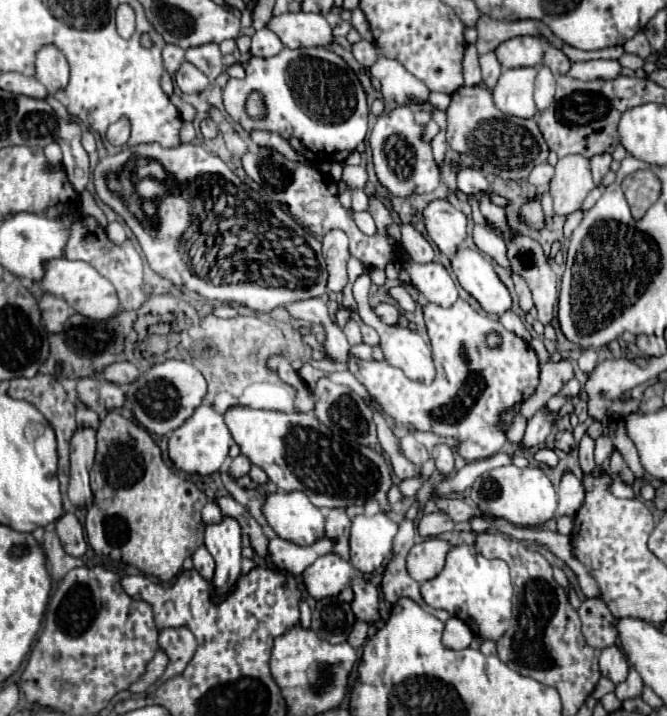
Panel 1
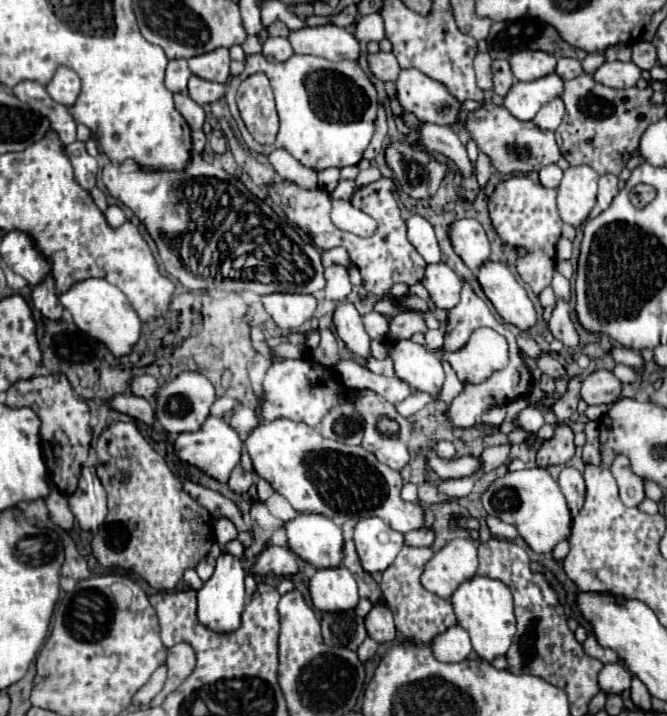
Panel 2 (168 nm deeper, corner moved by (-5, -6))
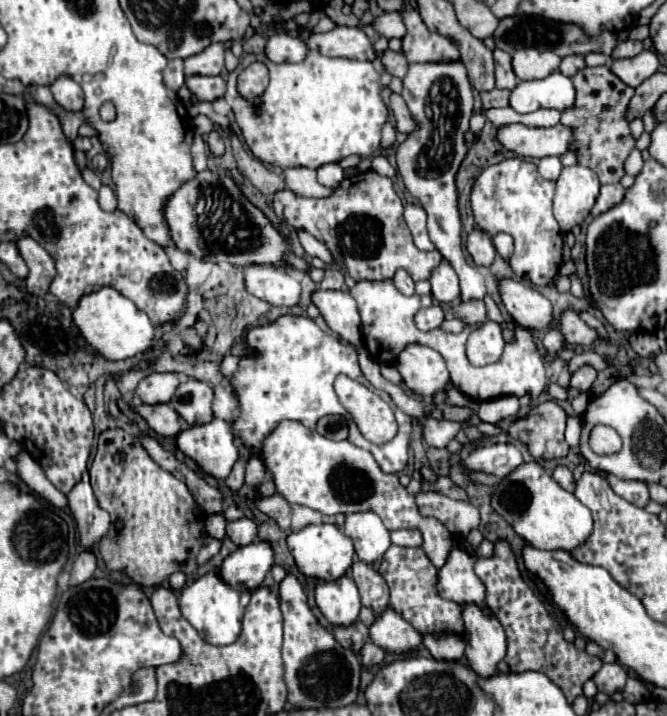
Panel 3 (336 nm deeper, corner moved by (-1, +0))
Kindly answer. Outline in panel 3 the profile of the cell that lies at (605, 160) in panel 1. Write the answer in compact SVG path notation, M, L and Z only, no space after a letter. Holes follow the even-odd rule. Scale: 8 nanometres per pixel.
M616 183L616 185L602 185L600 195L596 199L596 205L593 205L590 214L593 217L598 217L598 215L606 213L608 209L612 209L614 205L618 205L624 199L624 193L626 193L626 189L620 183Z

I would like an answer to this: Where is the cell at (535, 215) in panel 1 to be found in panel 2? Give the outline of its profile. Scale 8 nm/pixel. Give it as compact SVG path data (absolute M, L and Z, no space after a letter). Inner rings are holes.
M516 175L502 181L490 197L490 217L498 235L512 245L524 247L528 253L516 259L516 271L534 295L540 295L550 285L554 273L554 247L560 237L562 219L556 209L556 189L546 189L526 175Z

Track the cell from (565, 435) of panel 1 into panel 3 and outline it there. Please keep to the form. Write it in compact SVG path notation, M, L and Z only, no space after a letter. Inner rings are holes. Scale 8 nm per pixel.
M544 401L528 411L528 415L516 419L508 427L508 435L522 441L536 461L560 459L568 455L564 441L566 411L556 401Z

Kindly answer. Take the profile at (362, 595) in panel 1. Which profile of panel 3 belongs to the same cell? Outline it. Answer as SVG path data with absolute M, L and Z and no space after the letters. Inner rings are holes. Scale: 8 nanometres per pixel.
M392 609L376 615L374 625L370 627L370 637L392 655L408 653L422 645L422 635Z

